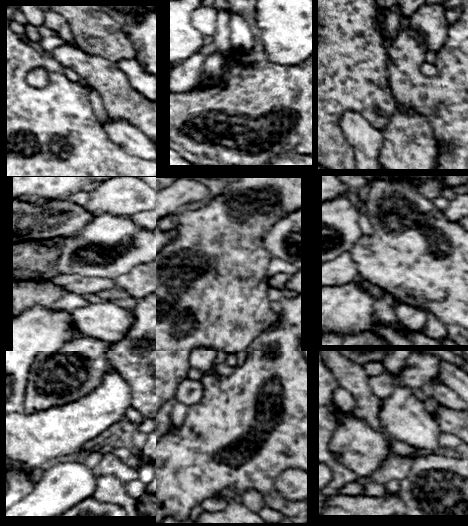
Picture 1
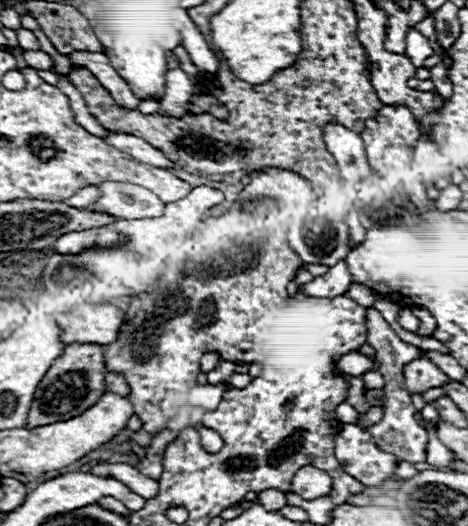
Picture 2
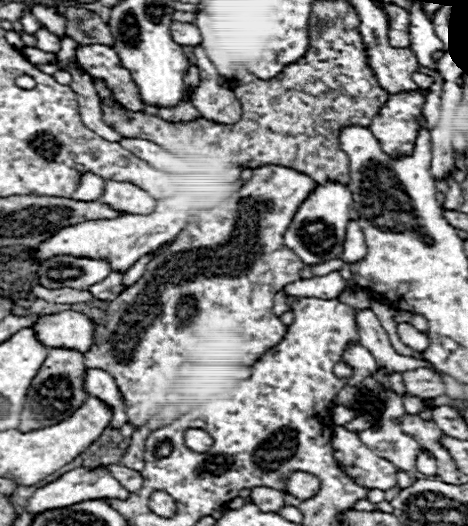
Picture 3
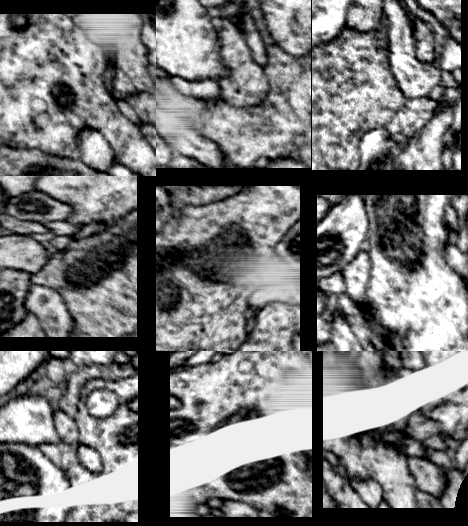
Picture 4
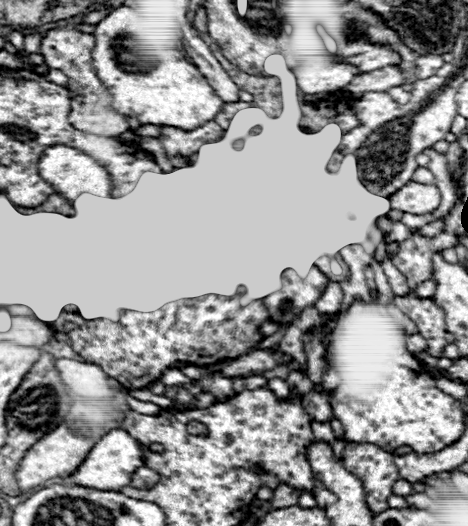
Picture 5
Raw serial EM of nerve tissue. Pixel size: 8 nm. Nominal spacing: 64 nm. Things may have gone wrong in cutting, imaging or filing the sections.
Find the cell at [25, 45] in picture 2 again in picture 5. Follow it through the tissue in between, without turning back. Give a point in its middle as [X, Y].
[65, 50]

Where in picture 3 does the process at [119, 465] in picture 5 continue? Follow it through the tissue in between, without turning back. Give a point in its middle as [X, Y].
[85, 484]

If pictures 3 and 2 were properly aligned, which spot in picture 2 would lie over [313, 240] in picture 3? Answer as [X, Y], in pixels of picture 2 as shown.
[317, 236]

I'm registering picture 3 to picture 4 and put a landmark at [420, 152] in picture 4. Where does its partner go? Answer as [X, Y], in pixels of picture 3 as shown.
[411, 146]

